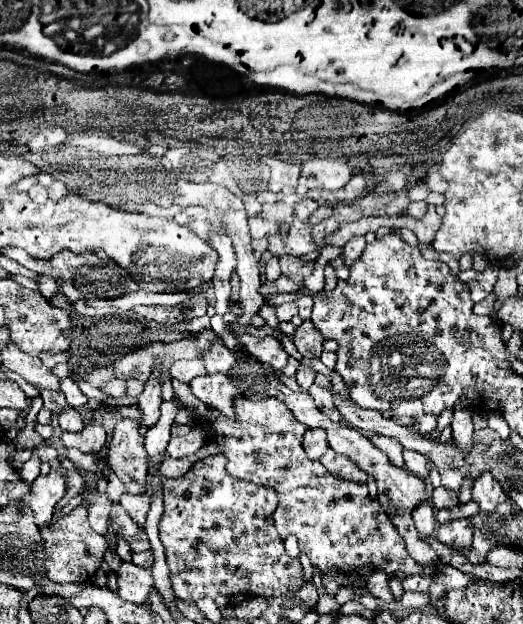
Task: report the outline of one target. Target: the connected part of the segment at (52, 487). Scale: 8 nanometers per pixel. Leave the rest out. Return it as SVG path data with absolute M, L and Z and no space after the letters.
M52 469L48 477L42 477L42 475L36 477L30 491L32 495L26 497L26 503L34 513L36 525L38 527L50 525L54 517L54 505L64 497L64 491L66 491L64 473L58 469Z

